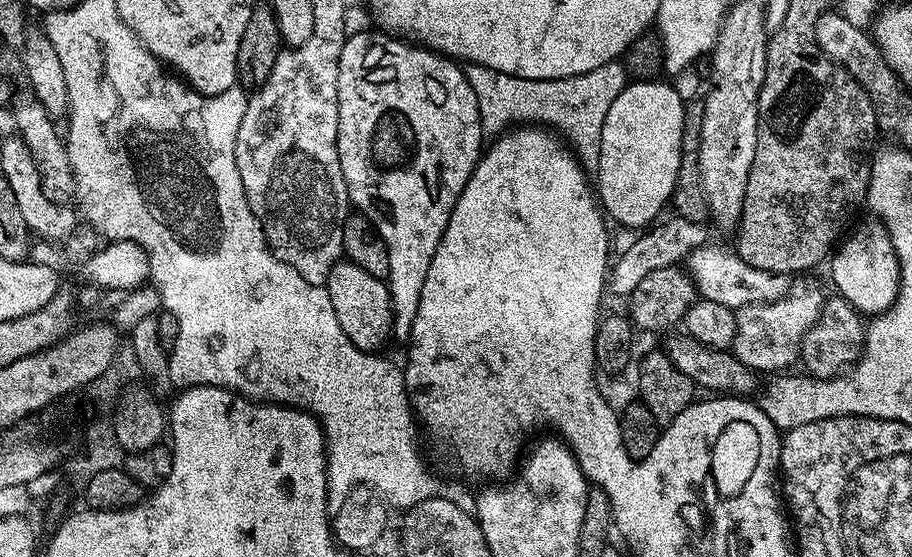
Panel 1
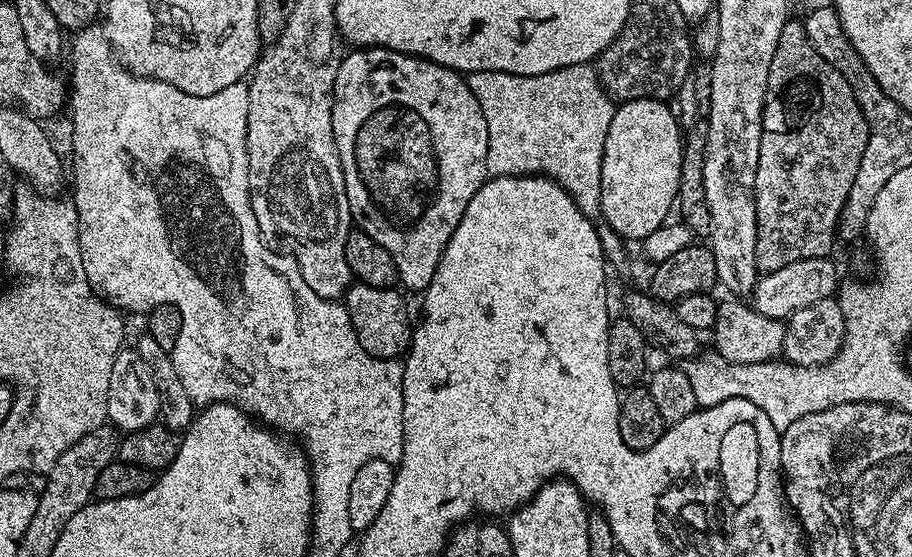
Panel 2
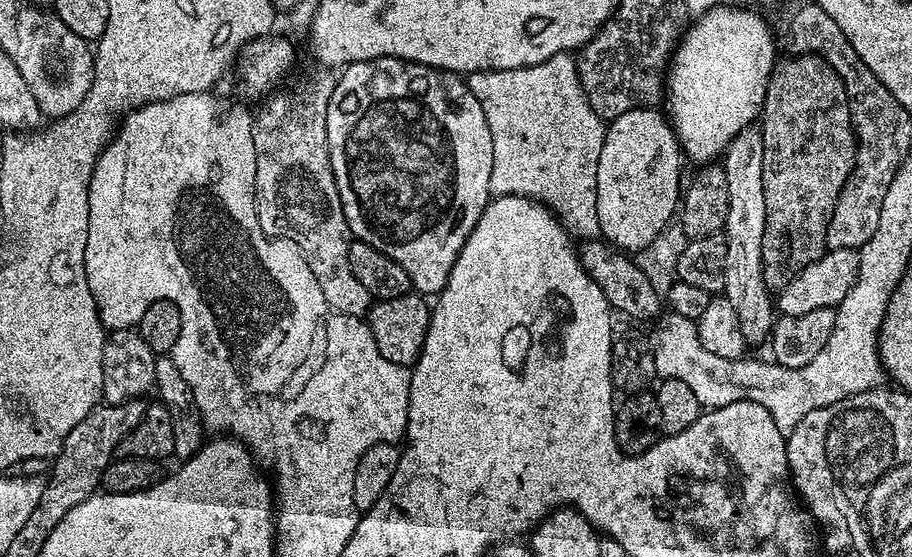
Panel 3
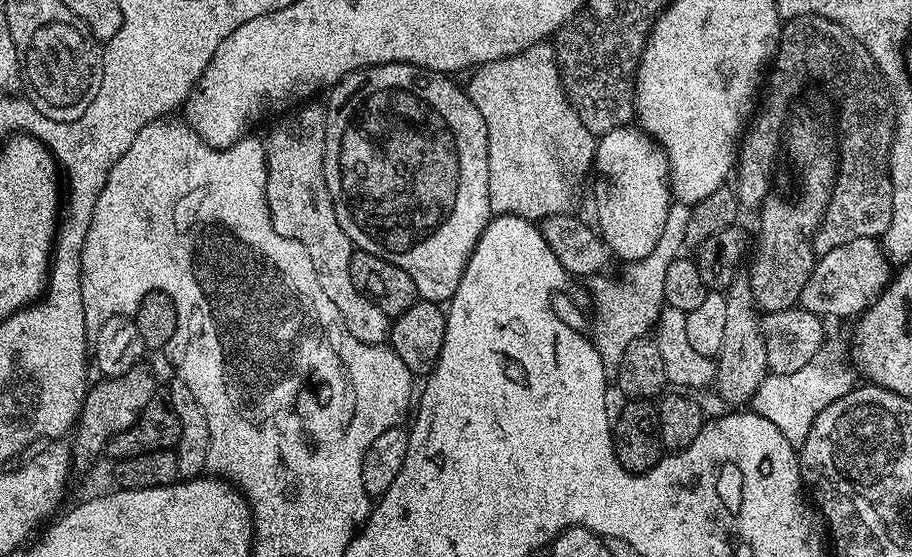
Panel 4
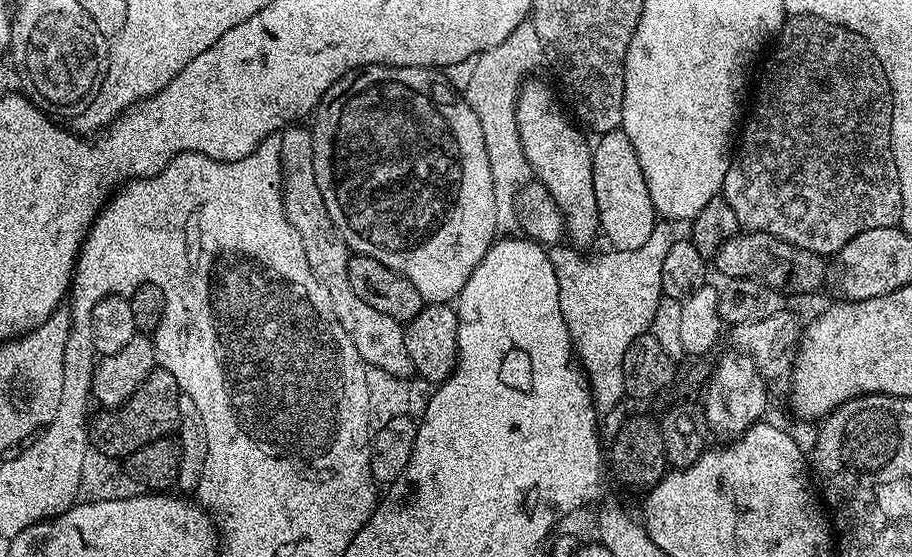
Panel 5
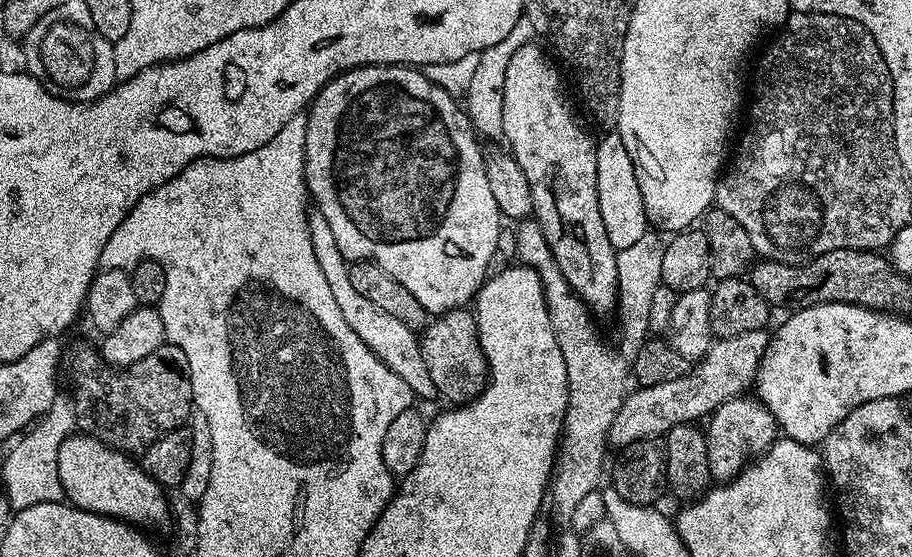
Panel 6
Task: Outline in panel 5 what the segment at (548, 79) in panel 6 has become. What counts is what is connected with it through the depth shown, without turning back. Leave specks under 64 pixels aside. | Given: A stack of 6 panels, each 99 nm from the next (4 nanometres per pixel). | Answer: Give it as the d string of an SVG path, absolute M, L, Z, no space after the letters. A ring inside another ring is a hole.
M529 79L523 85L516 102L516 122L522 150L529 160L531 175L544 184L550 198L554 198L564 219L567 239L577 249L584 250L600 232L598 202L594 198L592 177L593 145L590 140L588 144L587 138L583 136L585 133L570 119L565 105L560 105L555 94L542 81L536 79Z

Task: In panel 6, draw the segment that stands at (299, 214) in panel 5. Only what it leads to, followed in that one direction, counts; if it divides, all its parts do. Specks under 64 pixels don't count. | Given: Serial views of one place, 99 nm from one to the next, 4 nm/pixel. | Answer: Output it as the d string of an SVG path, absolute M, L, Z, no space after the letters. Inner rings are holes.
M319 210L309 211L308 229L314 246L314 256L318 258L318 264L322 266L322 274L326 274L326 282L330 282L330 291L334 293L334 302L338 304L338 310L342 310L344 324L350 326L354 334L358 334L361 345L367 351L373 352L391 372L398 374L398 378L402 378L408 384L415 385L417 383L416 368L418 372L424 367L417 333L412 332L410 326L406 326L406 322L398 322L398 318L386 314L386 310L378 310L378 306L374 306L370 298L362 298L362 294L354 290L348 273L349 261L344 259L342 250L338 250L338 241L334 238L334 233L330 231L326 218L322 218Z

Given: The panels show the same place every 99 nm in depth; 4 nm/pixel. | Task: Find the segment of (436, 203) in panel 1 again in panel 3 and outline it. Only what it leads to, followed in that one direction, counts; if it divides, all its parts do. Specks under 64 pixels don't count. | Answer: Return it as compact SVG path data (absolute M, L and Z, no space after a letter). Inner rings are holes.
M393 56L349 64L339 73L334 94L330 94L326 110L326 138L330 150L330 166L334 170L338 194L342 198L342 210L346 214L349 233L355 239L366 242L382 250L382 254L394 258L394 262L398 262L398 266L406 270L417 293L439 294L446 286L450 270L454 270L454 262L462 246L466 246L466 238L470 238L470 230L474 230L478 218L482 218L484 208L490 199L490 172L493 169L494 145L486 115L483 114L478 99L474 98L474 94L468 89L467 83L457 73L442 72L438 68L427 68L425 64L415 64Z

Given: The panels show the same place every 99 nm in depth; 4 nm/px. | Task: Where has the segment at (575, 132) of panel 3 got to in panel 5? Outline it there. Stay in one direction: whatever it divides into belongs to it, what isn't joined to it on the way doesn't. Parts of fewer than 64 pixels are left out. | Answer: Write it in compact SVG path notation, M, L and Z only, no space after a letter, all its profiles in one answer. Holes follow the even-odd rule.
M530 20L519 24L506 41L479 54L476 71L468 88L462 92L467 104L474 110L482 126L486 142L487 160L490 162L491 180L494 182L495 226L497 235L513 237L519 231L516 214L516 195L531 181L529 160L522 150L516 122L516 102L524 81L540 64L543 65L544 47Z

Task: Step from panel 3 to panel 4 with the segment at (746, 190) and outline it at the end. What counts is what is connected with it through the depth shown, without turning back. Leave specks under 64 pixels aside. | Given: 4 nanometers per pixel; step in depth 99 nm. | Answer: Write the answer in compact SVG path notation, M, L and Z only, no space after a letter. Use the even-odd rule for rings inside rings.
M737 278L732 281L726 290L726 327L722 333L722 346L719 356L715 357L716 378L714 388L720 391L720 396L728 406L744 406L752 399L758 386L763 382L765 376L769 375L768 359L766 358L766 346L764 342L764 331L760 329L761 317L754 298L750 294L750 286L747 279Z

